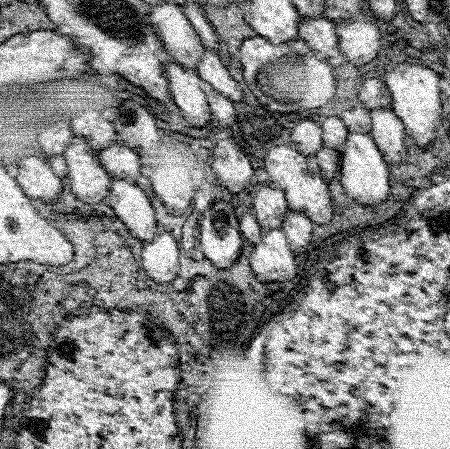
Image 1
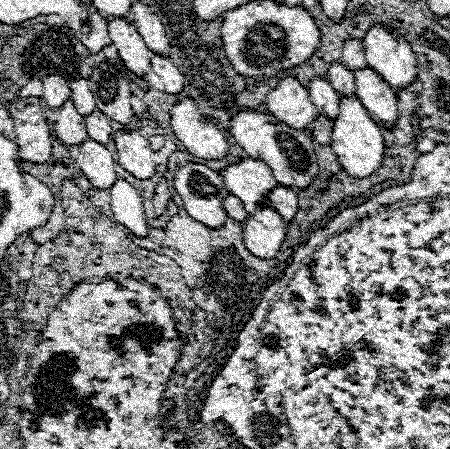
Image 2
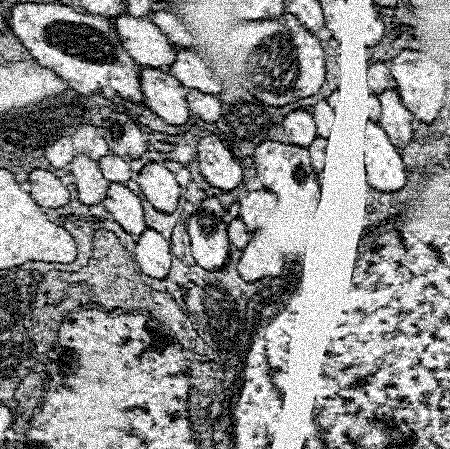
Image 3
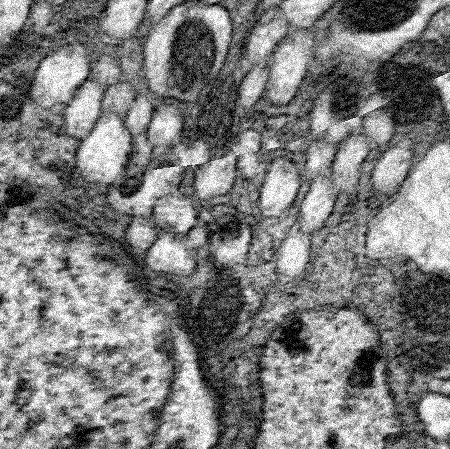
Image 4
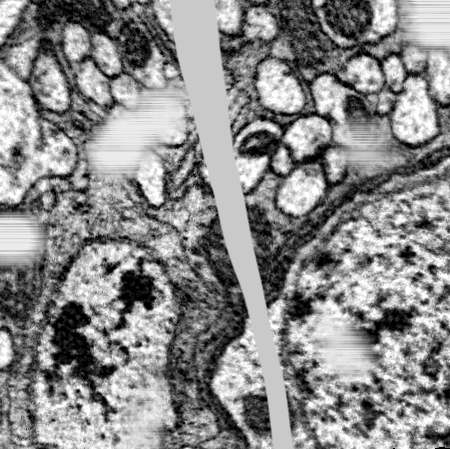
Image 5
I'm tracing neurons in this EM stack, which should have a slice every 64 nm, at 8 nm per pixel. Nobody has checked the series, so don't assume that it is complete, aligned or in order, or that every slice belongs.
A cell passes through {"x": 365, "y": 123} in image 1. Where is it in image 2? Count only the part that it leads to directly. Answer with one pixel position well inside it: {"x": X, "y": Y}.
{"x": 340, "y": 77}

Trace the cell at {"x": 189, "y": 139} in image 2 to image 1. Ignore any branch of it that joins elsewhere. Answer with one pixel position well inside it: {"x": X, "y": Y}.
{"x": 234, "y": 169}

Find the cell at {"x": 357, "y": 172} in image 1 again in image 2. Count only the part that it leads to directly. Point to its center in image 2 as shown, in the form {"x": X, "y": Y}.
{"x": 357, "y": 140}

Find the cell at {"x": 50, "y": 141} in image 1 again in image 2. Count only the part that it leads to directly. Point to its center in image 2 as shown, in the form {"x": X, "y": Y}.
{"x": 57, "y": 91}

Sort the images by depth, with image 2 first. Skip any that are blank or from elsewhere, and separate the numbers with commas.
2, 5, 4, 3, 1

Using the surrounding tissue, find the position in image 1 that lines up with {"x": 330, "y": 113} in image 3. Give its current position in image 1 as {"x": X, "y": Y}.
{"x": 339, "y": 121}

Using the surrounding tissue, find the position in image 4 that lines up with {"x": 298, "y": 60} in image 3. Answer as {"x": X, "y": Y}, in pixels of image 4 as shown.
{"x": 171, "y": 56}

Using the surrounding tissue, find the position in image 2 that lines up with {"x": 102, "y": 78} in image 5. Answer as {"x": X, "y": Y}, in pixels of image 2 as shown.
{"x": 79, "y": 127}

